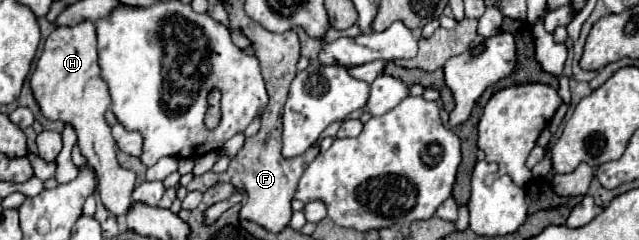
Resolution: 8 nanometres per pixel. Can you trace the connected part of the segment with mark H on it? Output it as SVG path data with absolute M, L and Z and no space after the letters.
M83 21L73 27L57 27L47 37L35 73L31 75L31 89L47 119L59 119L75 127L81 153L97 173L101 201L107 211L115 217L127 215L133 205L131 193L135 189L135 173L125 171L115 157L115 139L105 121L105 111L111 105L111 97L105 81L99 75L97 37L91 21Z

